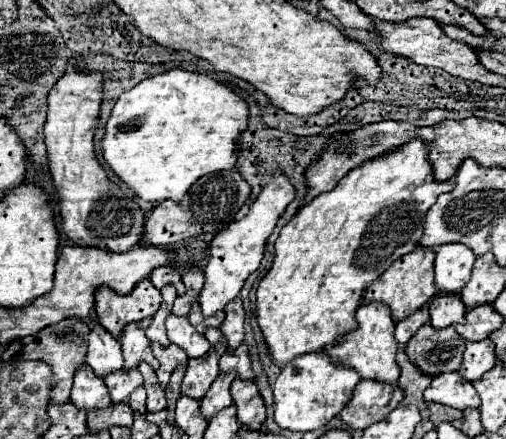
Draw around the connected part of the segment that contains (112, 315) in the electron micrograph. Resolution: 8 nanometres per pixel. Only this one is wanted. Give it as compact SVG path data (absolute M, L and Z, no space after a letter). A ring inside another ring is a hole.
M141 280L131 294L117 294L109 286L101 286L95 292L95 312L99 322L115 336L121 336L125 324L139 322L145 316L153 316L161 304L161 292L149 282Z

